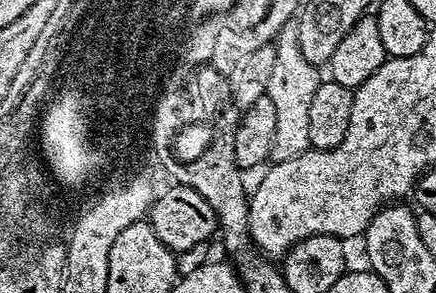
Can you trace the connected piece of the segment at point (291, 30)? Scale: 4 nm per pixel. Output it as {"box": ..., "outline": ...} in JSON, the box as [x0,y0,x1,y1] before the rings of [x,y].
{"box":[266,22,323,163],"outline":[[[297,22],[285,23],[276,40],[276,65],[272,68],[272,81],[268,81],[266,94],[272,105],[276,105],[276,139],[272,141],[270,159],[274,163],[288,161],[297,155],[311,150],[308,135],[309,114],[312,97],[323,83],[323,76],[318,76],[319,68],[300,53],[300,29]]]}

